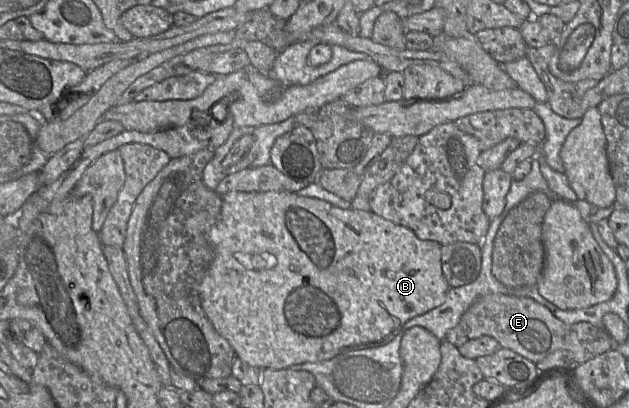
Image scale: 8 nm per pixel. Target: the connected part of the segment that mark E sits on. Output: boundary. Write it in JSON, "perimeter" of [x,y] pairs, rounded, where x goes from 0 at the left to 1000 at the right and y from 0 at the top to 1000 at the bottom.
{"perimeter":[[[801,721],[760,730],[734,772],[728,794],[712,811],[707,833],[731,850],[765,824],[784,826],[797,850],[820,863],[849,892],[886,858],[905,860],[914,890],[925,892],[975,855],[975,831],[960,804],[935,789],[898,794],[846,730]]]}

